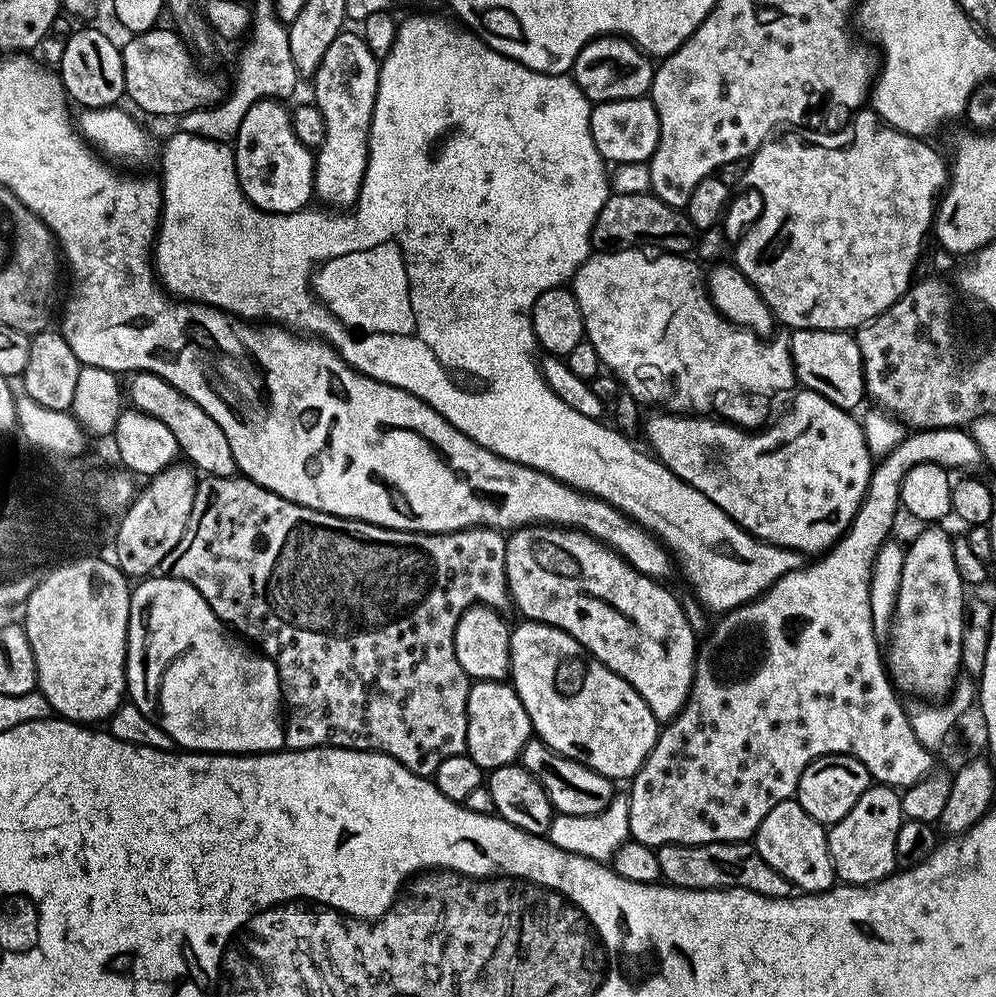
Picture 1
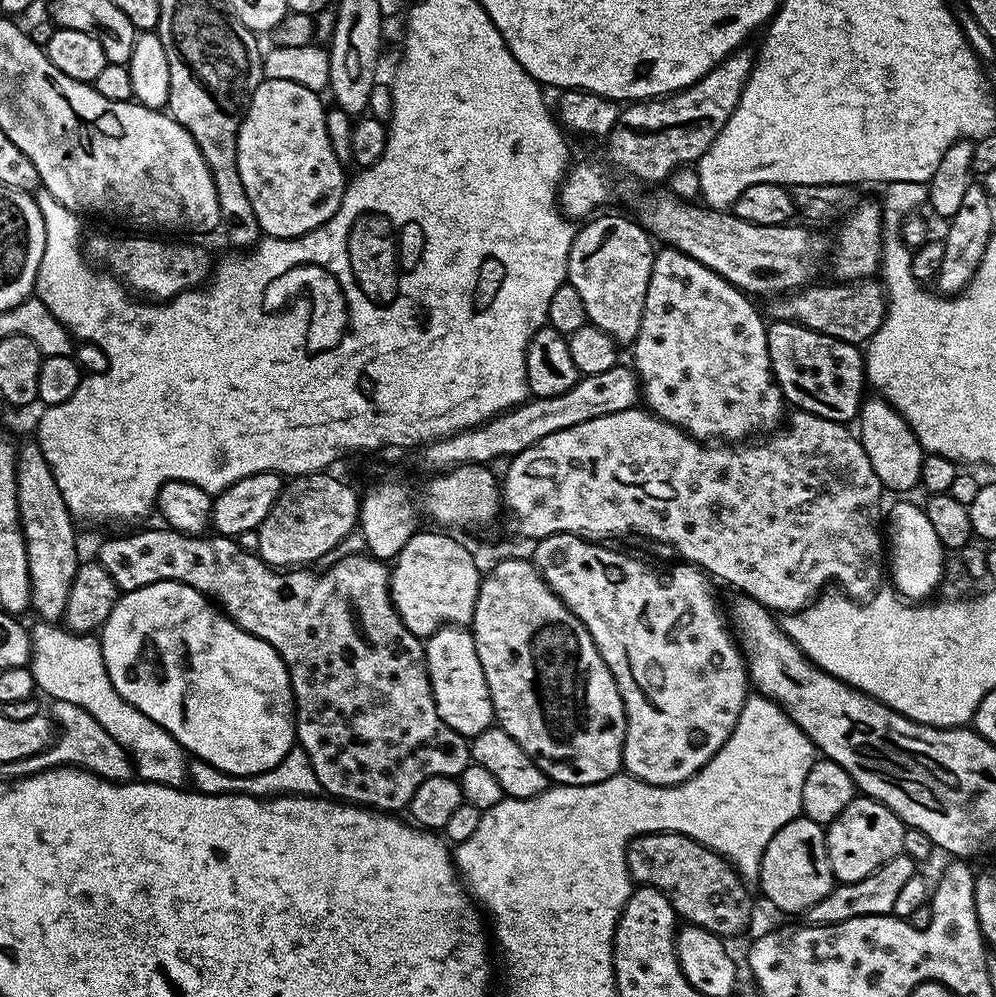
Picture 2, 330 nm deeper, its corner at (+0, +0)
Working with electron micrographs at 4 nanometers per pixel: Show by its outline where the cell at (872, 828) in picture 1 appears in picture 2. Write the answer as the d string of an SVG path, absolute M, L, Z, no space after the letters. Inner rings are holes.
M863 794L838 814L834 823L827 825L828 857L832 875L839 883L849 884L866 878L878 866L890 862L890 858L901 855L906 825L891 812L886 805L880 804Z

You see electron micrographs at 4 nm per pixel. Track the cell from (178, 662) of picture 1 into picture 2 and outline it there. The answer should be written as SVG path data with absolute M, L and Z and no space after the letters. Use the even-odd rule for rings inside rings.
M167 580L142 586L133 592L125 592L117 599L114 610L110 610L110 618L106 618L104 627L99 629L98 639L104 655L104 665L110 674L110 682L114 690L118 690L118 694L122 694L126 702L142 710L146 718L158 722L158 726L167 730L184 747L185 753L191 754L195 759L210 762L210 766L235 776L249 776L278 766L278 762L282 762L282 758L286 758L288 751L297 743L292 683L288 677L288 667L284 665L284 659L274 650L274 646L250 634L245 628L240 628L209 597L203 596L198 590Z

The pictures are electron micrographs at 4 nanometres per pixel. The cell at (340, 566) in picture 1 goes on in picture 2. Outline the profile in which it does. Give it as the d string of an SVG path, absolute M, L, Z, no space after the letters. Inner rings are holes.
M167 526L159 527L148 528L145 532L132 532L129 536L116 536L113 540L106 541L100 548L98 562L110 574L110 578L114 578L116 587L121 593L133 592L142 586L150 586L154 582L166 582L167 580L185 584L215 601L240 628L245 628L250 634L254 634L265 640L270 646L274 646L274 650L284 659L284 665L288 667L288 677L292 683L298 747L306 750L306 754L310 754L310 766L314 766L314 774L318 774L321 789L329 797L340 802L358 804L361 808L396 814L407 809L410 798L414 798L414 790L418 790L418 786L422 786L422 782L426 782L426 778L435 776L458 778L462 774L462 770L466 770L466 766L470 763L469 741L450 726L446 726L446 722L442 722L442 714L438 714L438 706L434 702L432 693L424 644L421 637L410 634L410 630L406 630L398 610L392 605L392 578L389 565L385 561L378 560L371 554L363 554L364 556L344 556L337 564L330 565L325 572L307 572L310 570L304 566L281 570L261 560L255 551L247 552L240 545L241 541L231 536L219 534L188 536L185 532L174 532Z

